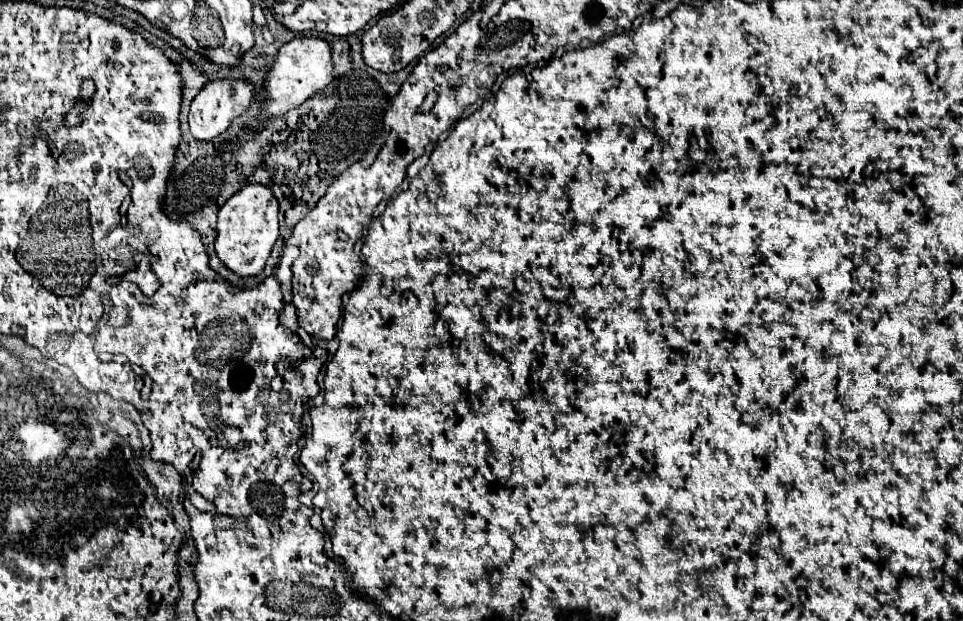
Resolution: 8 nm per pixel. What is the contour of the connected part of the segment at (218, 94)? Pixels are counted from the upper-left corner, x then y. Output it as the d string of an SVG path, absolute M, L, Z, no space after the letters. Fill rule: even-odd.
M215 80L215 82L207 82L201 88L201 92L195 96L195 100L191 102L191 112L189 112L191 134L197 140L209 140L209 138L215 138L217 134L225 132L229 128L229 124L251 106L253 94L255 94L255 88L245 80L219 80L219 82Z

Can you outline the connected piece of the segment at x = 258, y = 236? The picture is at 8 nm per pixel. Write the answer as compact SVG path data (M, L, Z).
M247 184L243 190L239 190L221 206L217 214L215 252L219 260L237 276L247 278L247 276L259 276L263 272L271 248L279 238L277 212L279 204L271 194L271 190L263 184Z

